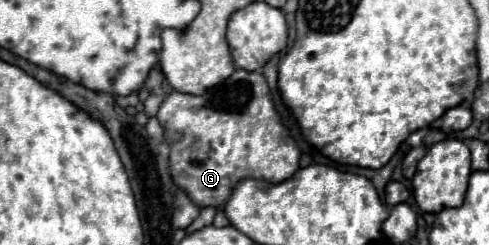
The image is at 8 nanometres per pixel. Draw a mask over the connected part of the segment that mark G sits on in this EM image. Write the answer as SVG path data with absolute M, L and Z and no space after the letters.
M236 69L222 85L206 91L204 95L186 95L172 91L160 111L158 121L164 127L164 141L170 145L170 175L176 187L186 193L198 207L220 207L230 199L232 189L246 177L282 183L290 179L298 169L300 151L288 129L280 123L280 115L270 99L268 83L258 71Z

